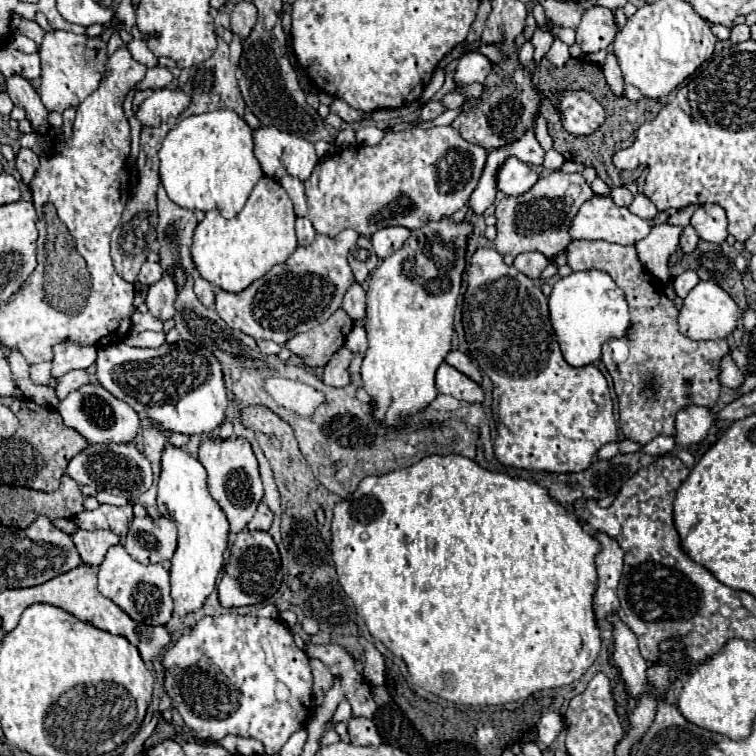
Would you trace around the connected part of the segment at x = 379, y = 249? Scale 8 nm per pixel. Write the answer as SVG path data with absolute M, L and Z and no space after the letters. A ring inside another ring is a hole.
M401 226L383 228L381 232L375 232L375 234L371 236L373 250L375 250L375 254L383 260L383 258L395 254L395 252L405 244L405 240L407 240L409 236L411 236L411 230L401 228Z

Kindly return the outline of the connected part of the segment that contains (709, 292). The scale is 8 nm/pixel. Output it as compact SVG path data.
M699 282L683 300L679 310L679 330L691 340L719 340L727 338L739 322L739 306L733 298L713 282Z

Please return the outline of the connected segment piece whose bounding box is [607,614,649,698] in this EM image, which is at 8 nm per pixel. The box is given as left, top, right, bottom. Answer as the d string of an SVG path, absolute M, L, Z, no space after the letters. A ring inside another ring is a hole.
M609 614L607 622L613 626L613 638L615 638L613 658L615 658L615 664L619 666L621 678L627 684L627 692L635 698L635 692L649 690L647 676L645 676L647 662L639 654L635 634L621 622L621 618L617 614Z

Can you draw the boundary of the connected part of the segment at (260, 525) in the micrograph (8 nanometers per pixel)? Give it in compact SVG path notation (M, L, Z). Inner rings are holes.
M261 502L259 506L257 506L257 512L255 512L255 516L253 516L253 520L249 522L249 530L263 530L263 532L267 532L269 528L271 528L271 522L273 522L273 514L269 512L269 508Z

